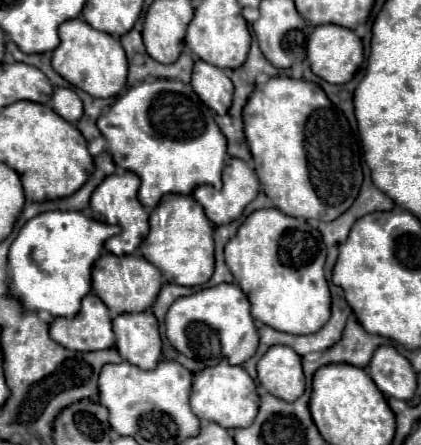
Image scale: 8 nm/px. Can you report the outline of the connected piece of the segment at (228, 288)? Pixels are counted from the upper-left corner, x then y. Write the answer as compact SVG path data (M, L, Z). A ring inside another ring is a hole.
M221 283L179 297L167 311L165 327L169 343L179 353L207 367L221 363L221 359L227 359L231 365L241 365L255 355L259 345L257 327L249 313L249 301L237 283Z

